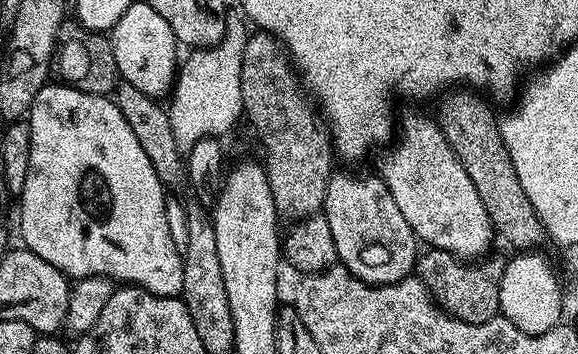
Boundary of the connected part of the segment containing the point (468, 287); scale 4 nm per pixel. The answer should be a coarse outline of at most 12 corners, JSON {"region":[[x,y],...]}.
{"region":[[423,251],[416,276],[460,322],[500,312],[503,257]]}

